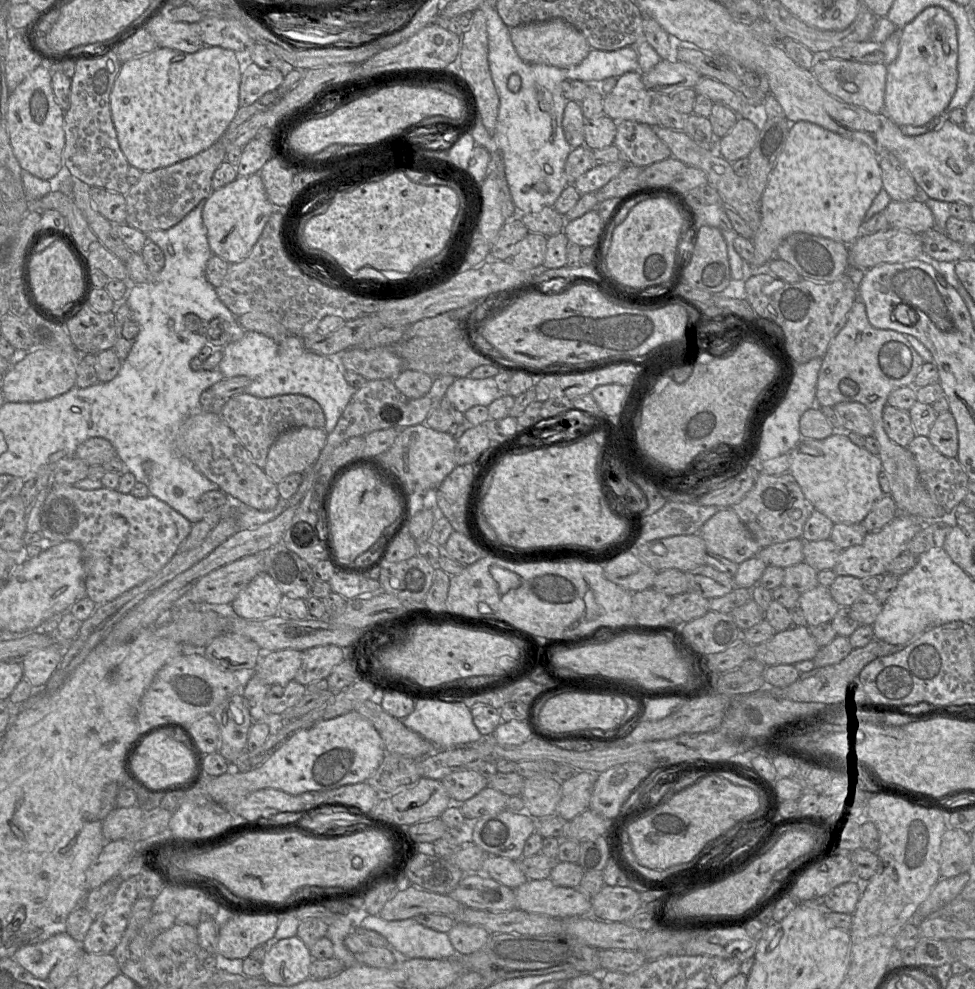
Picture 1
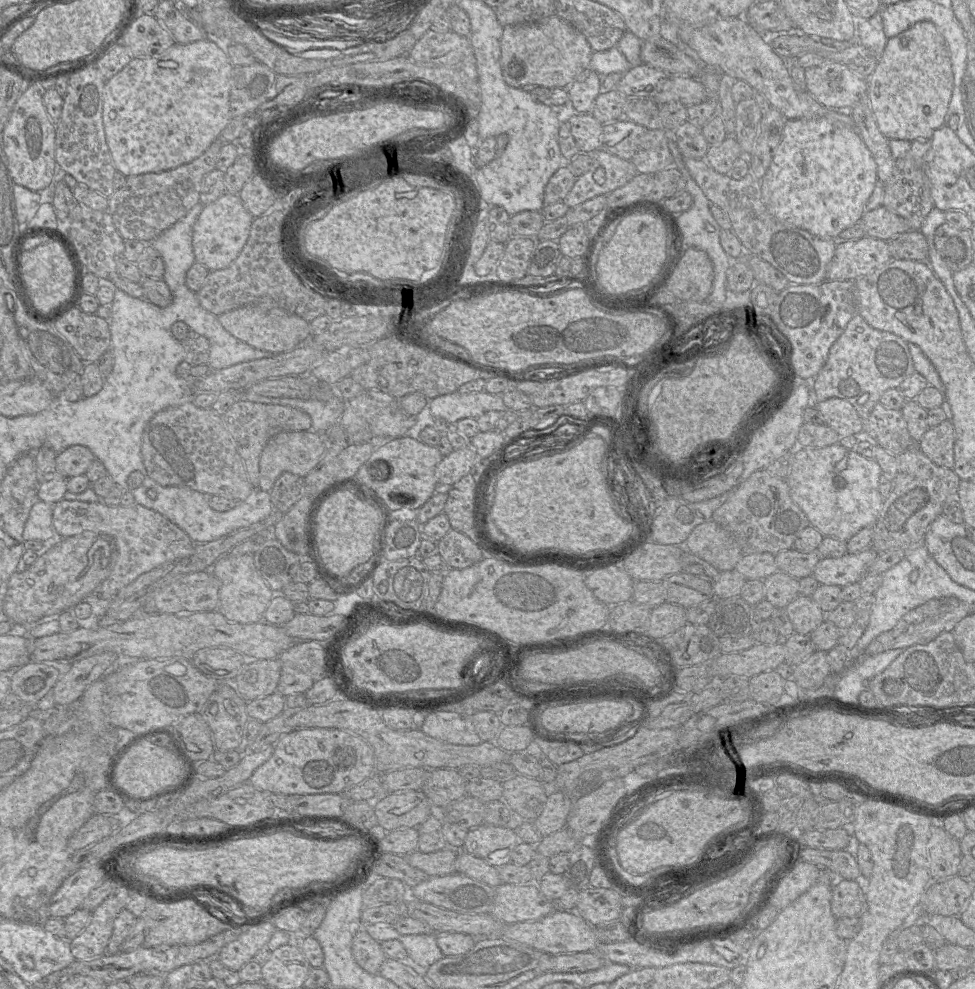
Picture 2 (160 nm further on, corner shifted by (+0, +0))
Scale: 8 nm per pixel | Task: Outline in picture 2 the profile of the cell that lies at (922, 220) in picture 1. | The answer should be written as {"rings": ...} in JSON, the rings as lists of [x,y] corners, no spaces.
{"rings":[[[884,206],[866,212],[862,219],[866,236],[889,241],[896,236],[910,231],[905,219],[889,211]]]}

